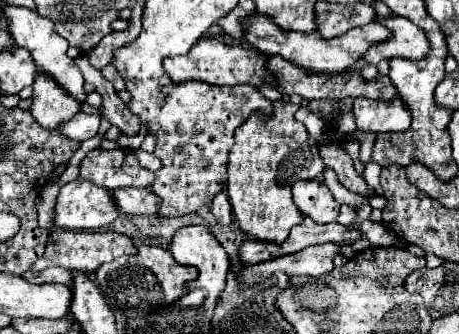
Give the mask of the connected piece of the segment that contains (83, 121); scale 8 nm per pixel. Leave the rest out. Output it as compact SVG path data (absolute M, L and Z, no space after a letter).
M76 113L76 117L72 117L72 121L68 121L68 125L64 125L64 129L60 129L60 133L64 133L66 137L70 137L74 141L86 141L98 133L100 121L102 121L100 115Z

